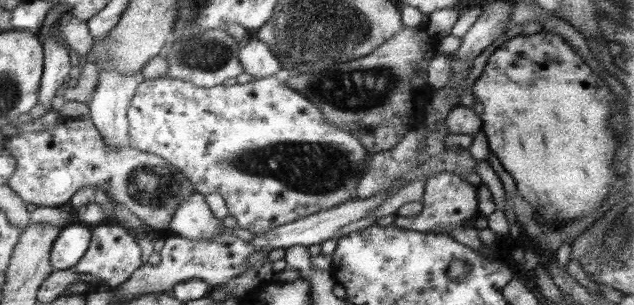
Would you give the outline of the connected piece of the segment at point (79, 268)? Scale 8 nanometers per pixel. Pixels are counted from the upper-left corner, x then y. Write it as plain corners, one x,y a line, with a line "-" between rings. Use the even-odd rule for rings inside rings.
96,225
91,228
89,249
74,266
77,273
93,274
99,278
99,286
103,289
114,289
123,284
131,276
137,275
141,268
145,269
141,259
141,247
135,235
125,227
118,225

